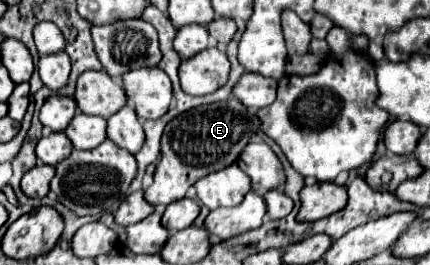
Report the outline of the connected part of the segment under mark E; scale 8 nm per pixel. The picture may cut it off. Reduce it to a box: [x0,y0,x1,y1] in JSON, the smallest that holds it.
[144,96,260,206]

